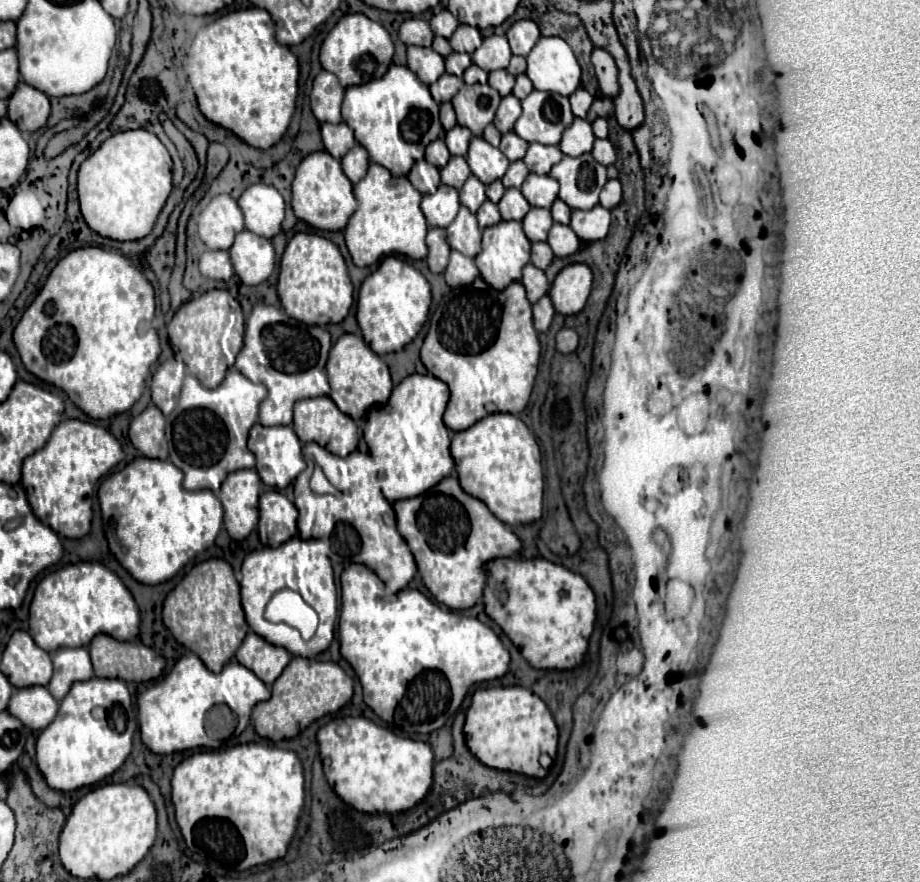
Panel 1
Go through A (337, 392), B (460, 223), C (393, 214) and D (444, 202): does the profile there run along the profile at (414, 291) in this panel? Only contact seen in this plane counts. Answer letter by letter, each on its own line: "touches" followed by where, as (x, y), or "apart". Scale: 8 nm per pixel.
A: touches (370, 347)
B: apart
C: touches (391, 255)
D: apart

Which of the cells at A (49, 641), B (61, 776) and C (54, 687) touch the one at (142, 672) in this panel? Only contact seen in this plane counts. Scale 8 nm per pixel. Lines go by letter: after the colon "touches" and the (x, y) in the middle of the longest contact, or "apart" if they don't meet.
A: touches (112, 637)
B: touches (112, 677)
C: touches (90, 660)

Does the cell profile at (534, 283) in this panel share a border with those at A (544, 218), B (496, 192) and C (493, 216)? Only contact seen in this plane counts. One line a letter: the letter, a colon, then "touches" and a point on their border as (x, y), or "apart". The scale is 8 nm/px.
A: apart
B: apart
C: apart

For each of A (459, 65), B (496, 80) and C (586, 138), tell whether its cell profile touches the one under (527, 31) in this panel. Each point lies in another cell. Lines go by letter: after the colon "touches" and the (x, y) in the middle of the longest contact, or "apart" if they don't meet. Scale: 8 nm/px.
A: apart
B: apart
C: apart

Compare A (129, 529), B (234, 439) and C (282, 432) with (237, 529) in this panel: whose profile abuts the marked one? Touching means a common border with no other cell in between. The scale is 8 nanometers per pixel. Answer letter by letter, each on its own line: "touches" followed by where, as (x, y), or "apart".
A: touches (222, 508)
B: touches (230, 473)
C: touches (259, 476)

